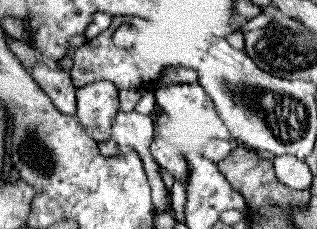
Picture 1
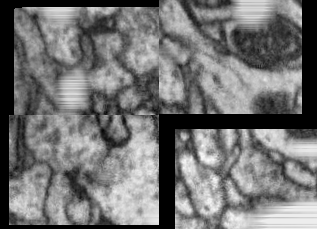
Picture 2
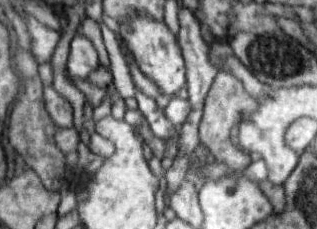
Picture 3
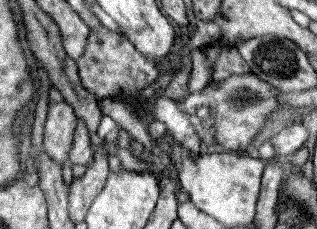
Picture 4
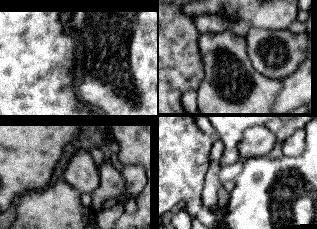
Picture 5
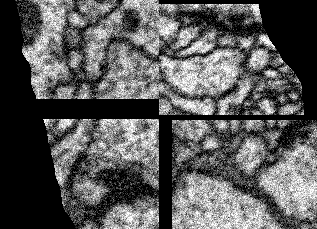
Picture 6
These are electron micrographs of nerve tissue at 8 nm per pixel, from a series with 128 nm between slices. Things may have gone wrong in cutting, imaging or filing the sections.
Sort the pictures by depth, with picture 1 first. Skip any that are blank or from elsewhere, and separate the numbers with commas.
1, 2, 3, 4, 5, 6

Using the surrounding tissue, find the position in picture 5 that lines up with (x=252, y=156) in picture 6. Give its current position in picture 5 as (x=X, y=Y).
(x=92, y=184)

